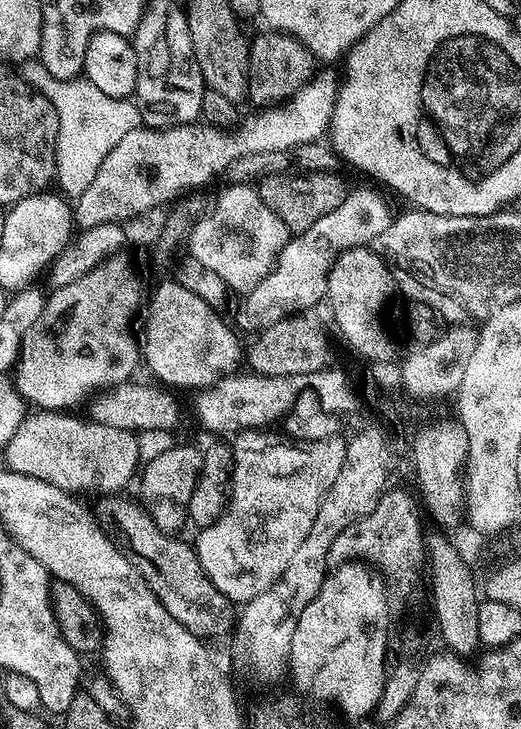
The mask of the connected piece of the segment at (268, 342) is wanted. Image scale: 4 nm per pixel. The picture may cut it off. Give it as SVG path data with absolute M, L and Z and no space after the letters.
M297 314L289 316L282 322L274 322L274 326L264 329L255 337L252 345L246 348L246 364L256 375L292 375L292 374L311 374L321 371L333 363L332 360L332 340L328 337L328 332L316 320L311 320L311 315Z

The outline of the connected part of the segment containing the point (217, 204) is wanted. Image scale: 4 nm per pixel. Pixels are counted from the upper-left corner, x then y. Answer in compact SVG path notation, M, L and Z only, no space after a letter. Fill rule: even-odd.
M233 182L192 227L186 241L187 251L206 270L210 270L233 293L254 290L276 264L278 254L288 245L290 233L286 222L262 202L251 183ZM252 186L252 188L251 188Z

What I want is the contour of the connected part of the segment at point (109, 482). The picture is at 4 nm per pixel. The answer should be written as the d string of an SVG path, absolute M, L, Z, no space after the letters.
M36 410L31 414L25 415L24 421L18 426L18 430L14 434L14 438L10 438L8 447L6 449L6 455L8 455L8 461L6 461L7 467L14 472L21 472L26 476L33 476L34 478L40 478L42 482L50 482L54 486L64 489L66 492L71 492L73 494L79 493L78 490L82 488L97 488L95 491L100 494L116 494L132 480L132 475L137 475L138 466L136 470L136 464L141 463L141 456L139 451L138 439L133 433L127 432L126 430L114 426L113 424L105 424L103 420L98 420L95 418L89 418L89 420L83 420L80 416L72 416L76 414L69 414L64 410Z

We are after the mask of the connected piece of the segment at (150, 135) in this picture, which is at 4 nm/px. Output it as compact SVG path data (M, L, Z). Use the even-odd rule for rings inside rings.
M334 68L319 69L311 80L304 84L286 103L267 109L264 113L256 114L241 123L237 129L236 138L226 137L223 131L203 123L181 124L178 128L153 130L141 126L122 138L118 146L114 146L103 159L86 190L75 197L74 224L77 229L85 230L103 224L119 224L135 215L140 215L151 208L161 208L171 205L172 201L193 191L203 189L224 167L243 159L250 154L269 151L293 151L297 146L305 143L317 142L323 139L331 127L334 106L341 85L340 73Z

